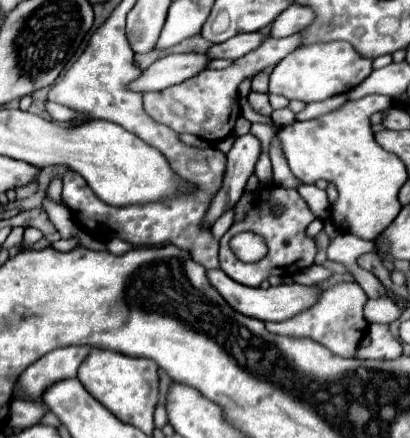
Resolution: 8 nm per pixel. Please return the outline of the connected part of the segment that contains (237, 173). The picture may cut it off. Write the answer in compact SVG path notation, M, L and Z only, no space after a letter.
M252 134L238 136L230 152L226 154L226 172L220 190L214 194L210 208L204 216L204 228L210 228L224 212L232 210L240 200L246 180L254 172L254 164L260 156L260 142Z

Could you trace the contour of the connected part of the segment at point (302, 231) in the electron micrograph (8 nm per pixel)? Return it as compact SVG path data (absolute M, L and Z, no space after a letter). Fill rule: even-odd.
M280 186L272 188L270 200L266 204L262 204L262 208L252 208L252 212L248 214L248 218L240 224L232 224L230 230L222 236L220 240L220 268L238 284L244 286L260 286L264 280L268 280L270 276L282 276L284 272L288 272L288 276L292 276L294 272L312 266L314 256L316 256L316 246L314 240L306 236L306 226L314 220L316 216L312 214L312 210L308 208L308 204L302 200L302 196L296 190L286 190ZM274 204L282 204L284 212L280 216L274 216L270 212L270 208ZM240 232L254 232L258 236L264 238L264 242L268 242L268 254L254 262L254 264L244 264L230 248L230 240L232 236L240 234Z

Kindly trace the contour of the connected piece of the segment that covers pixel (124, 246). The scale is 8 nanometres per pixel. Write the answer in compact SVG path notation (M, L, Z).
M113 238L106 242L106 248L116 255L122 255L132 248L132 245L118 238Z

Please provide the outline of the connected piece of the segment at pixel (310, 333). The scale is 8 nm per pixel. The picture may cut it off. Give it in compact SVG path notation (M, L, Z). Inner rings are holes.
M340 282L334 284L330 288L326 288L320 296L318 302L314 306L310 306L306 312L296 314L294 318L286 320L286 322L268 322L266 328L272 334L280 334L280 336L306 336L312 338L316 342L320 342L322 346L326 346L328 350L332 350L338 356L344 358L352 358L354 350L358 348L362 336L368 330L368 322L362 314L362 308L366 304L366 294L360 288L358 282Z

